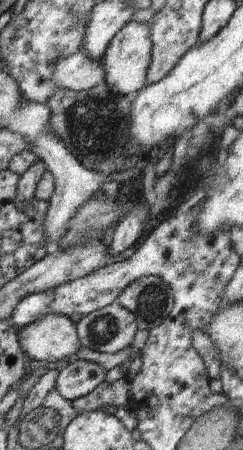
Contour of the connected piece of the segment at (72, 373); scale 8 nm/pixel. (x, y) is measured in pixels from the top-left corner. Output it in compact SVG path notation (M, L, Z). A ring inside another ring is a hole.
M76 358L59 372L57 389L62 398L72 402L90 394L105 381L106 375L98 363Z

